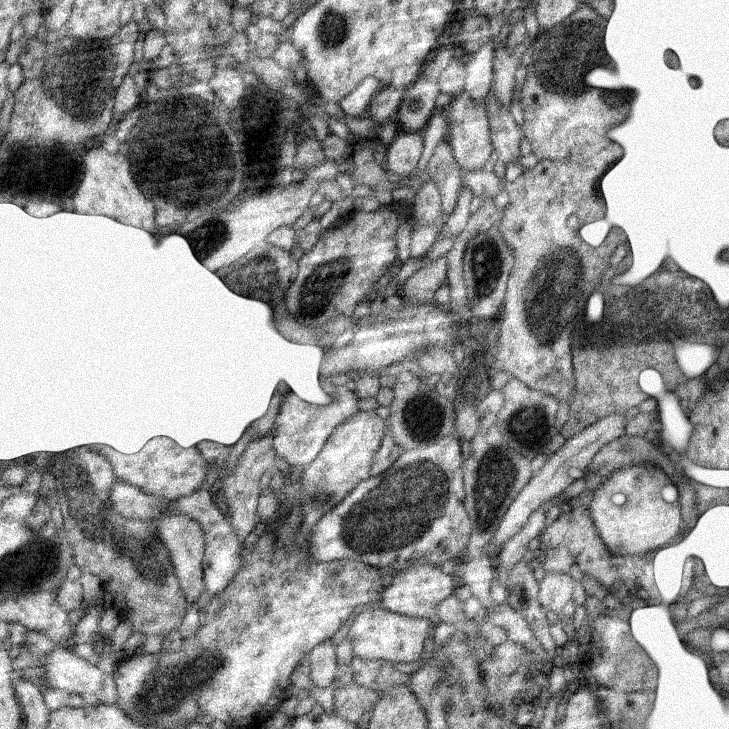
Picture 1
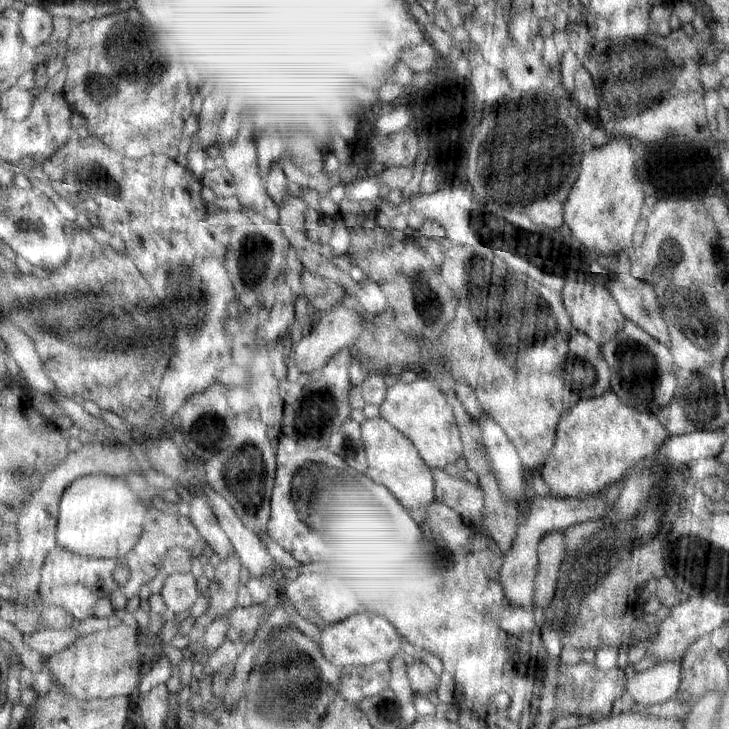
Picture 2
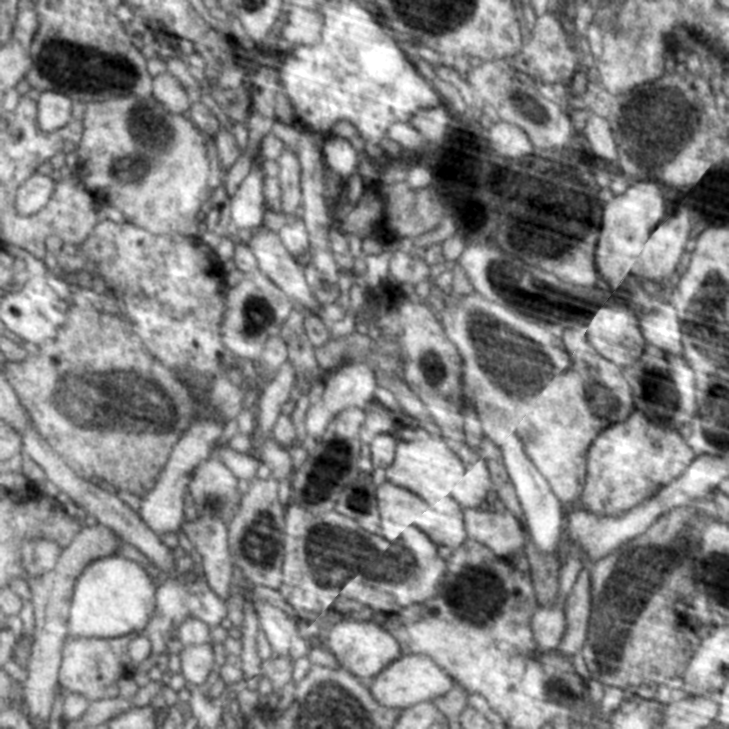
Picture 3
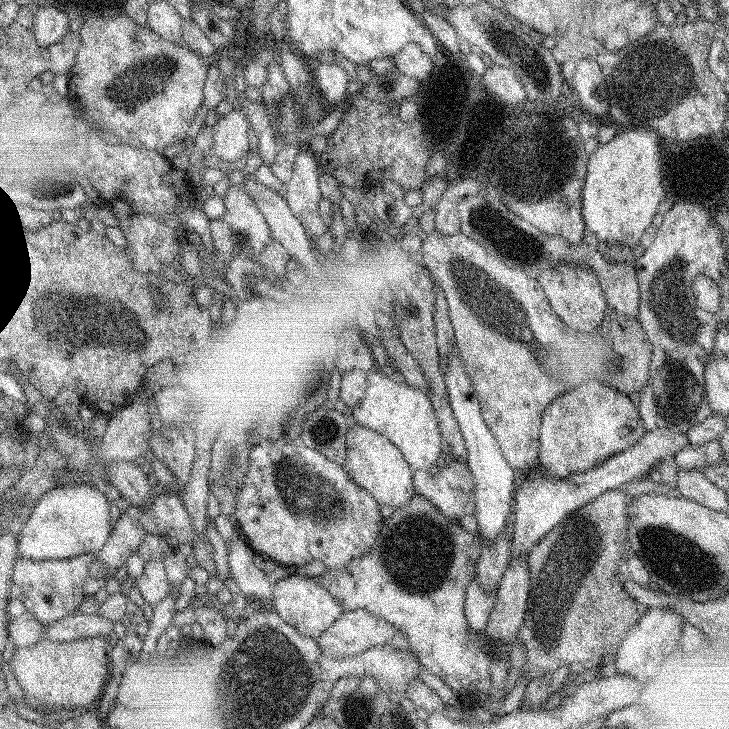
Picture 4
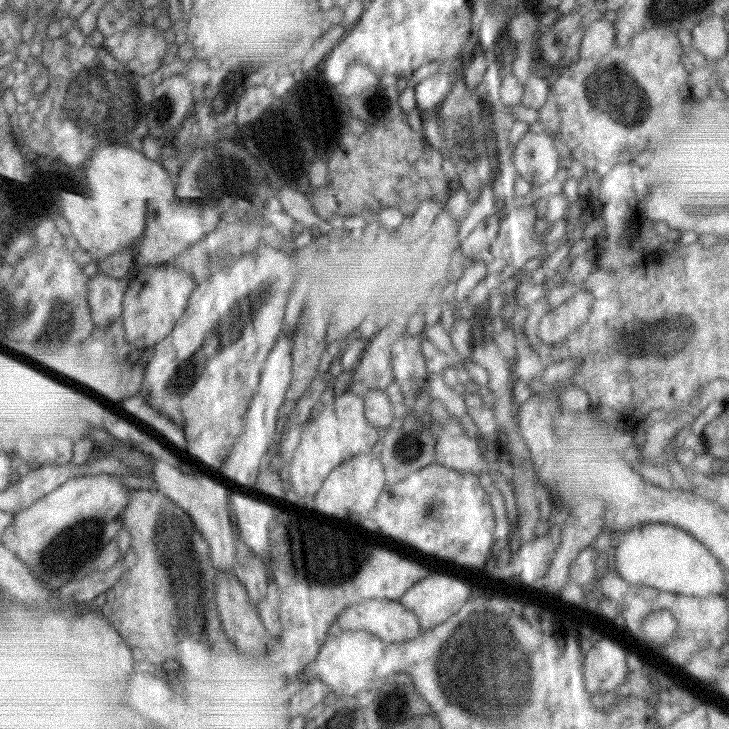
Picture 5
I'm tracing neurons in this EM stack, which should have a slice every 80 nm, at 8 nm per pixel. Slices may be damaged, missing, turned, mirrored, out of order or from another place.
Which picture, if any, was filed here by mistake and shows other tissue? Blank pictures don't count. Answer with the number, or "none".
none

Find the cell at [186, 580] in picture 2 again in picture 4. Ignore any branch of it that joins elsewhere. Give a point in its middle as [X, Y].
[154, 585]

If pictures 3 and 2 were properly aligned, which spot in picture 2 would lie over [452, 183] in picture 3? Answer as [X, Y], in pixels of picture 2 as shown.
[429, 122]

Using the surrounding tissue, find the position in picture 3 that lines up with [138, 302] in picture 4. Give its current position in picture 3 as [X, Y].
[159, 379]

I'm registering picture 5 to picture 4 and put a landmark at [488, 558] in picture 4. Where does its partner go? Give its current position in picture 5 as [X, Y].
[252, 548]

